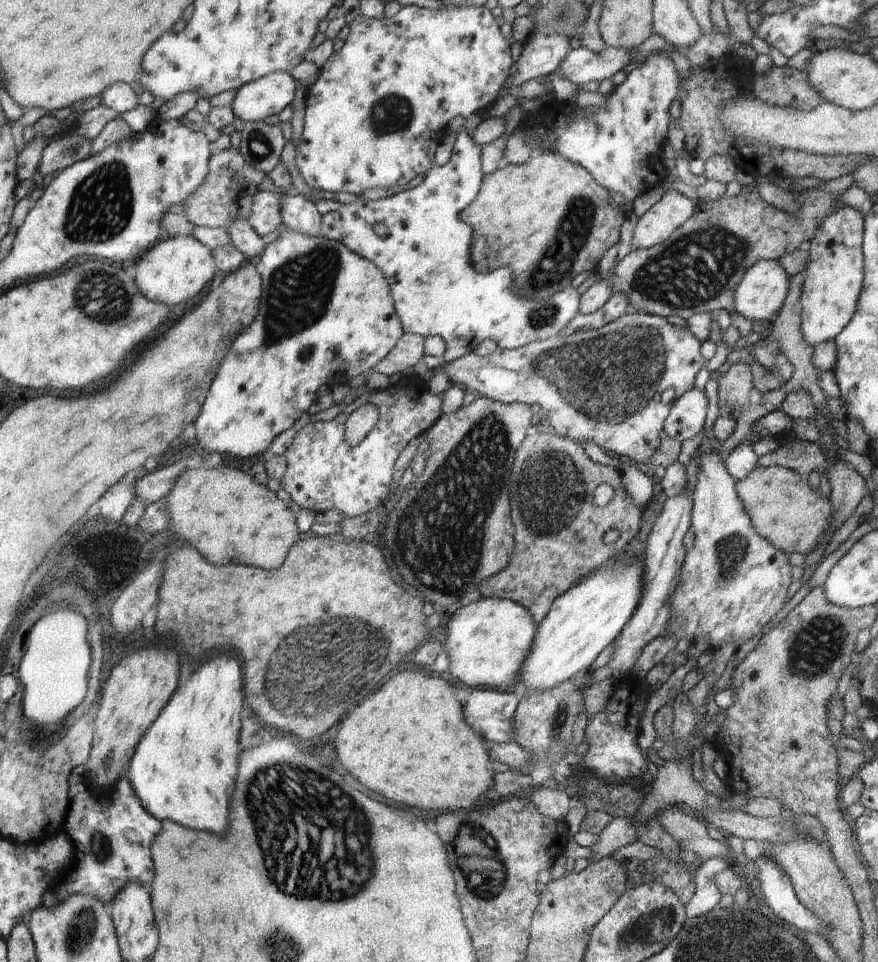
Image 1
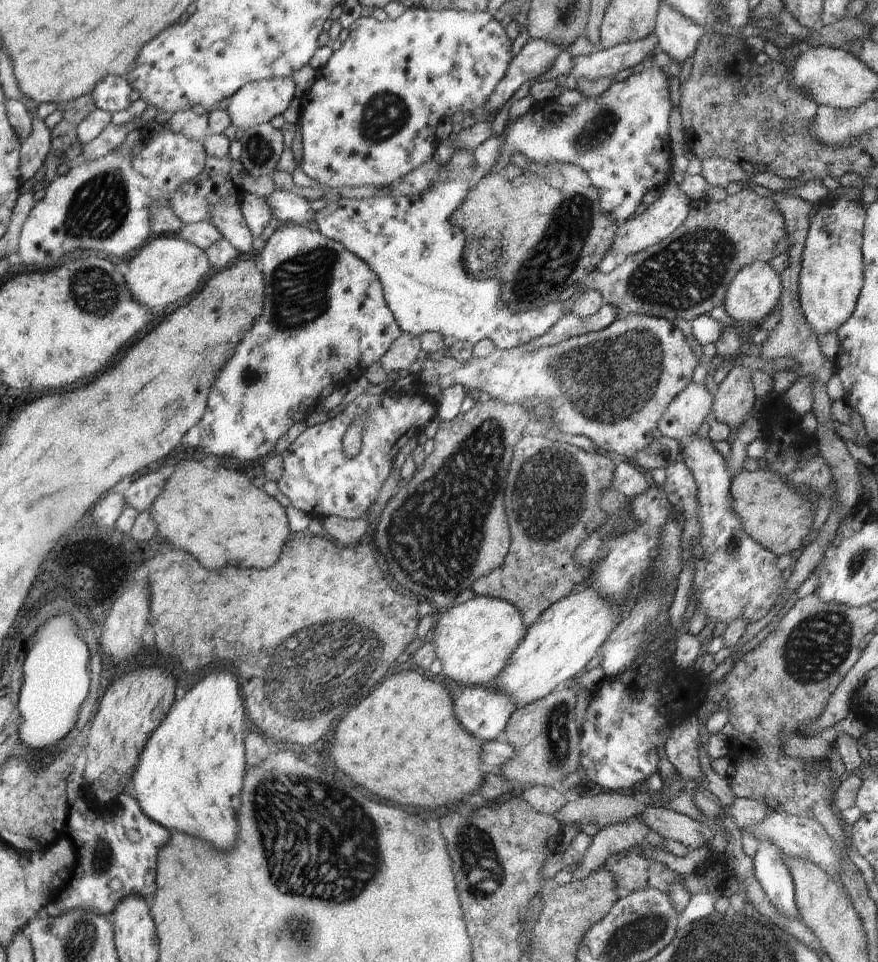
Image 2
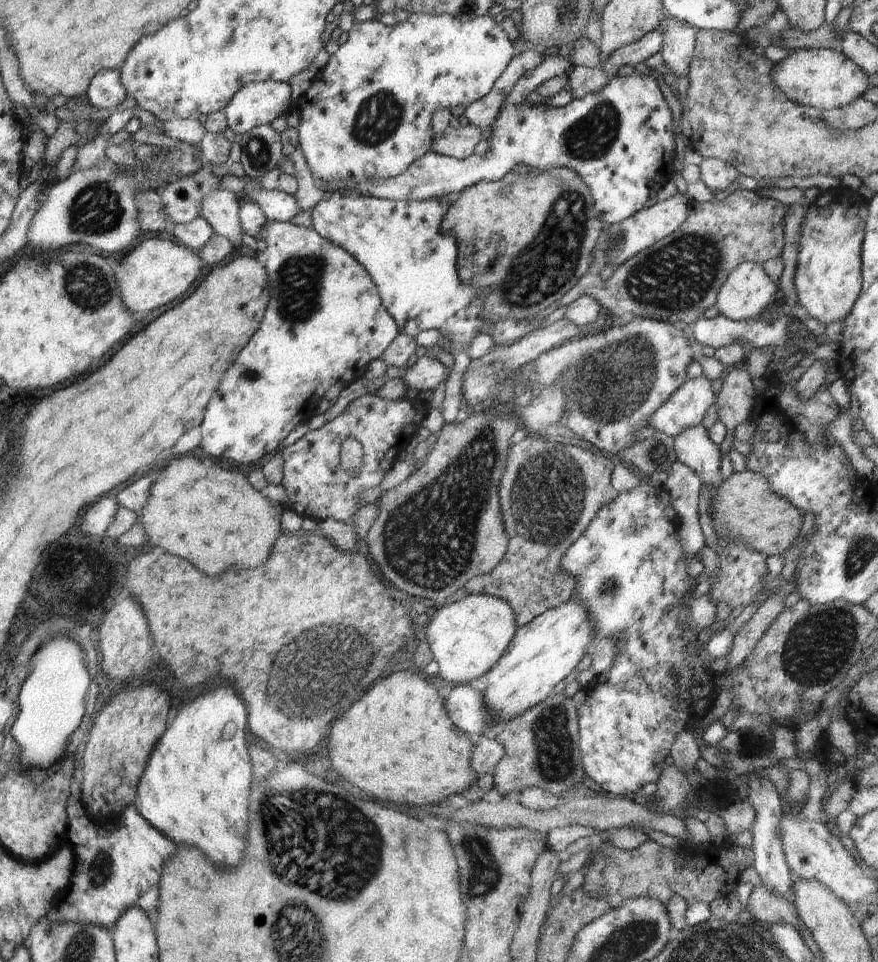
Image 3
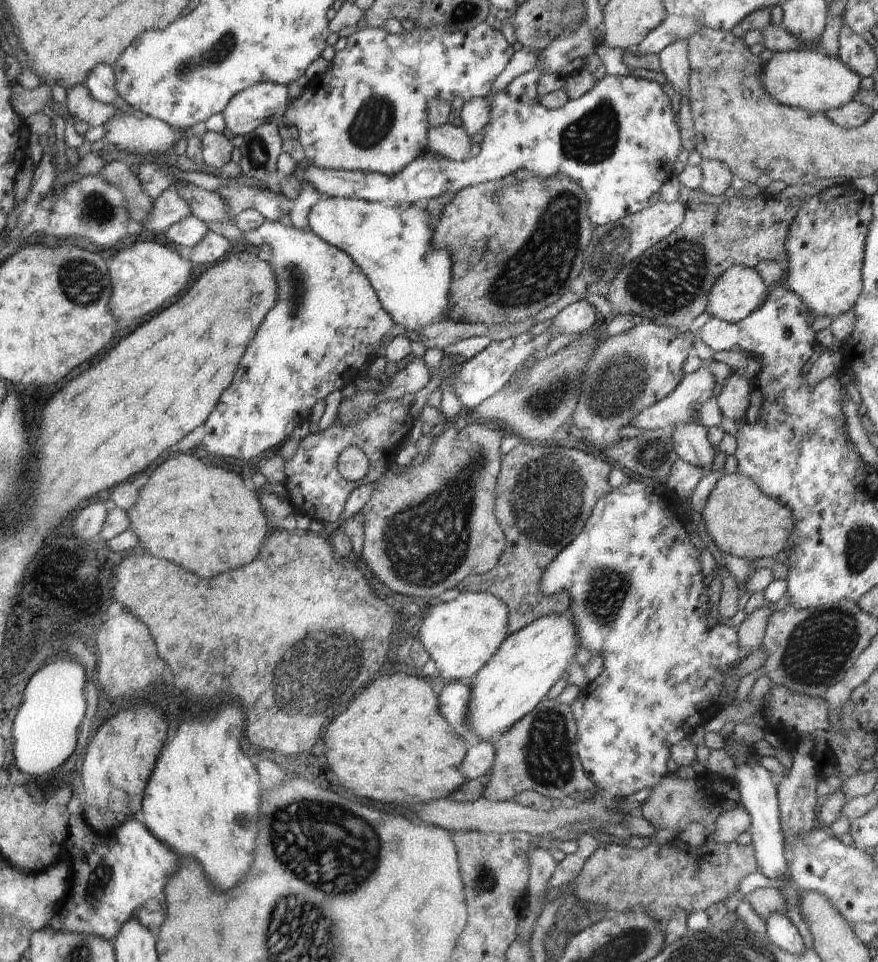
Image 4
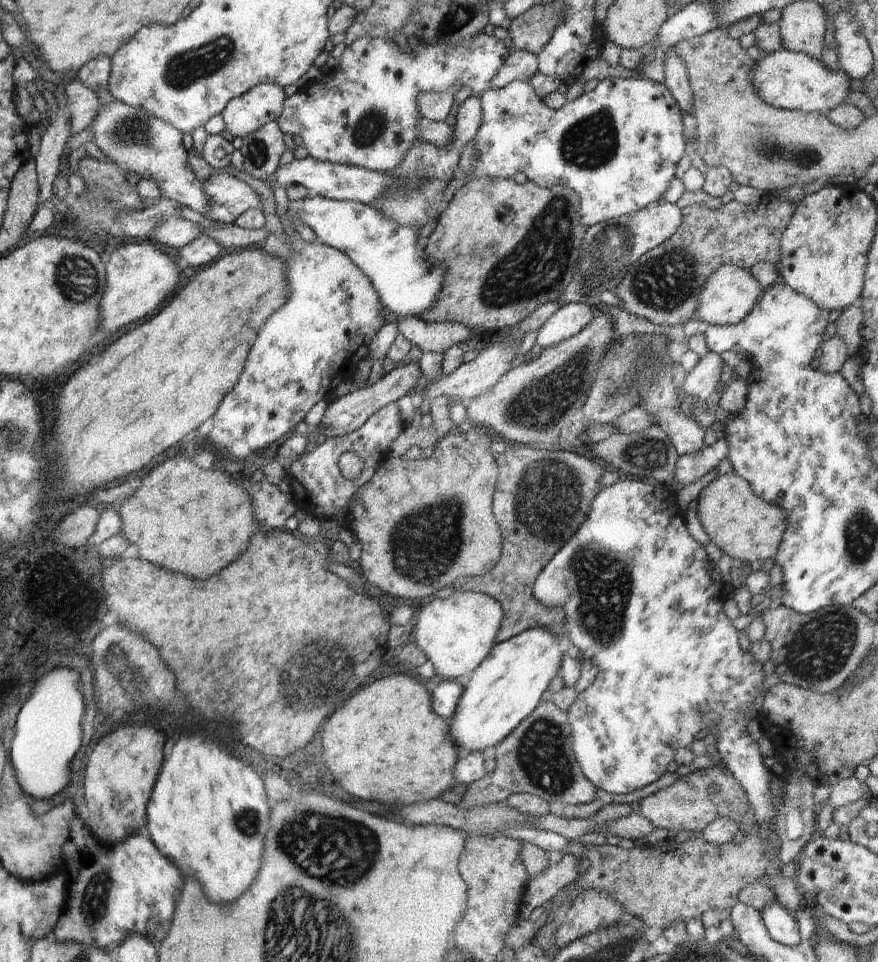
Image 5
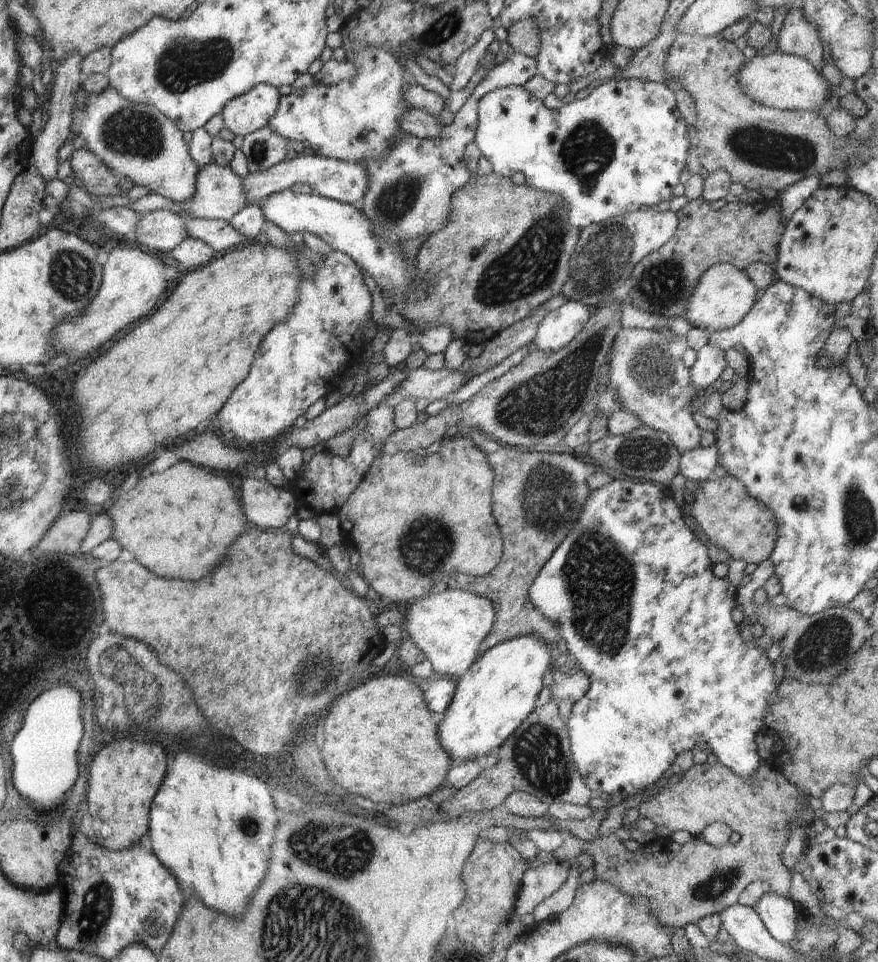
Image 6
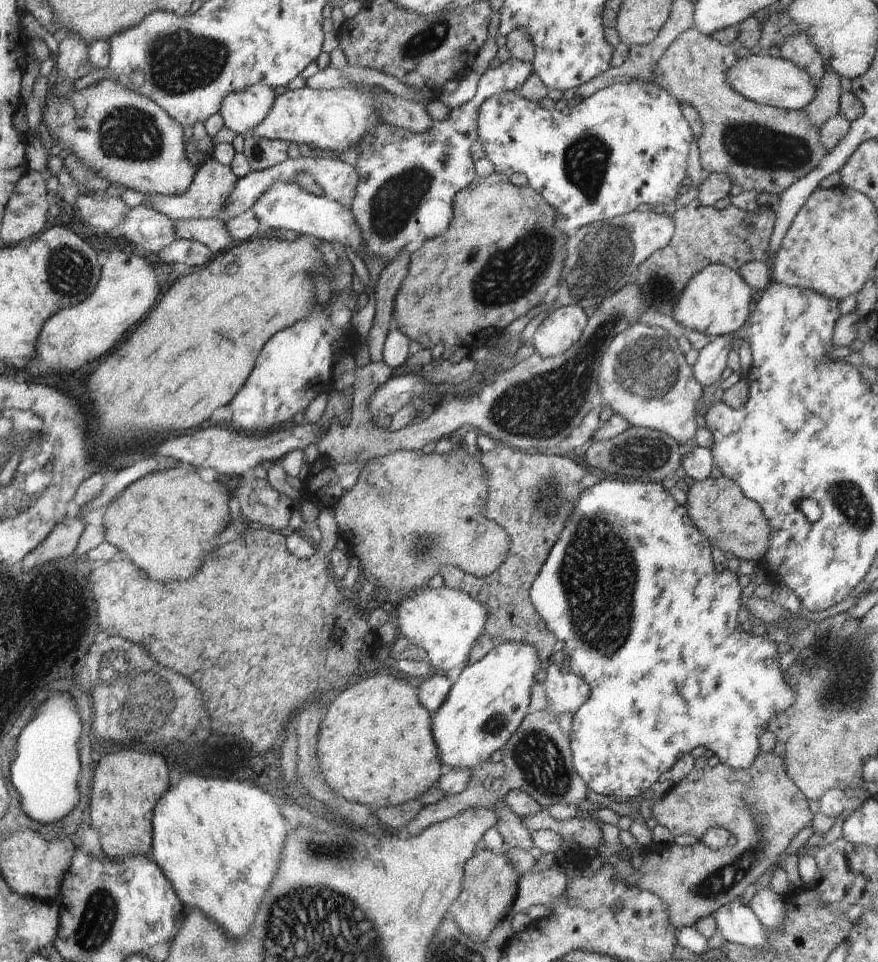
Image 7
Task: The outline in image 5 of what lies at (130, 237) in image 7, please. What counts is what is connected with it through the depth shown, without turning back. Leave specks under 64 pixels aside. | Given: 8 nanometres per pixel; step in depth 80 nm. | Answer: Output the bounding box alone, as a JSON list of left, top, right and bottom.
[149,218,200,249]

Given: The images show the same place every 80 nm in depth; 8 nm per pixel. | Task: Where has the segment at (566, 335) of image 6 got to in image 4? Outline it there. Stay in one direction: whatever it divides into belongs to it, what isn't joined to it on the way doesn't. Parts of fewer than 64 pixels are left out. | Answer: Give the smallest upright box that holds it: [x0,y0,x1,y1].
[546,300,601,340]

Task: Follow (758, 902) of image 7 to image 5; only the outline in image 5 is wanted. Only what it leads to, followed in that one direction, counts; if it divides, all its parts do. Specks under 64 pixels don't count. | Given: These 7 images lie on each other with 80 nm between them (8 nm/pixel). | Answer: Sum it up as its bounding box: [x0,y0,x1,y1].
[759,900,801,946]

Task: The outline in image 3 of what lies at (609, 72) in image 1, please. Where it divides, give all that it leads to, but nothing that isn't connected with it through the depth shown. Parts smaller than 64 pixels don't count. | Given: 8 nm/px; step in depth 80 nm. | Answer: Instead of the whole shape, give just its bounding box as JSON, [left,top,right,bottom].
[606,27,663,72]

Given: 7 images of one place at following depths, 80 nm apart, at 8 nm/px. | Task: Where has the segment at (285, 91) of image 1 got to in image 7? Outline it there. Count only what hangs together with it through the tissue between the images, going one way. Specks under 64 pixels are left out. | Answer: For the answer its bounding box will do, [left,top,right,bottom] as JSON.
[219,83,276,135]

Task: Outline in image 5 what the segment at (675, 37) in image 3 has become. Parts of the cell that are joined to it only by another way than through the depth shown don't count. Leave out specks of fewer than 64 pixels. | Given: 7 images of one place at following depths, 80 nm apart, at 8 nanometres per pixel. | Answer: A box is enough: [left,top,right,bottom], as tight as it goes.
[664,47,693,115]

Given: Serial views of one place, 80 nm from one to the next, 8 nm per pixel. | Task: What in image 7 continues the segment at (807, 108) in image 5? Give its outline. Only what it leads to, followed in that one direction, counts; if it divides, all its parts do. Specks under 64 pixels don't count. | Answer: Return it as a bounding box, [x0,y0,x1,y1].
[726,53,819,110]

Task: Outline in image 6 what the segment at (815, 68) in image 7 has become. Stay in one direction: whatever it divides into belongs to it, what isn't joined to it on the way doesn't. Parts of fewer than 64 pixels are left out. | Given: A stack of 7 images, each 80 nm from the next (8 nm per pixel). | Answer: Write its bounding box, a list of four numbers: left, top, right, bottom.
[778,6,827,74]

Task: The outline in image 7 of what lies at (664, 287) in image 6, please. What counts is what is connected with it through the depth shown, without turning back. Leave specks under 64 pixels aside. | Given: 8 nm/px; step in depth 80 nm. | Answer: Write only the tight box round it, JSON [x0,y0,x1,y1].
[634,199,777,315]

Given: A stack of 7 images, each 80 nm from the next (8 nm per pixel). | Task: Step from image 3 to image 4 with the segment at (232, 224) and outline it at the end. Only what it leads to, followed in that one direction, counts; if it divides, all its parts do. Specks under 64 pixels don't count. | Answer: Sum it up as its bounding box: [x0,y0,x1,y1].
[174,182,233,223]

